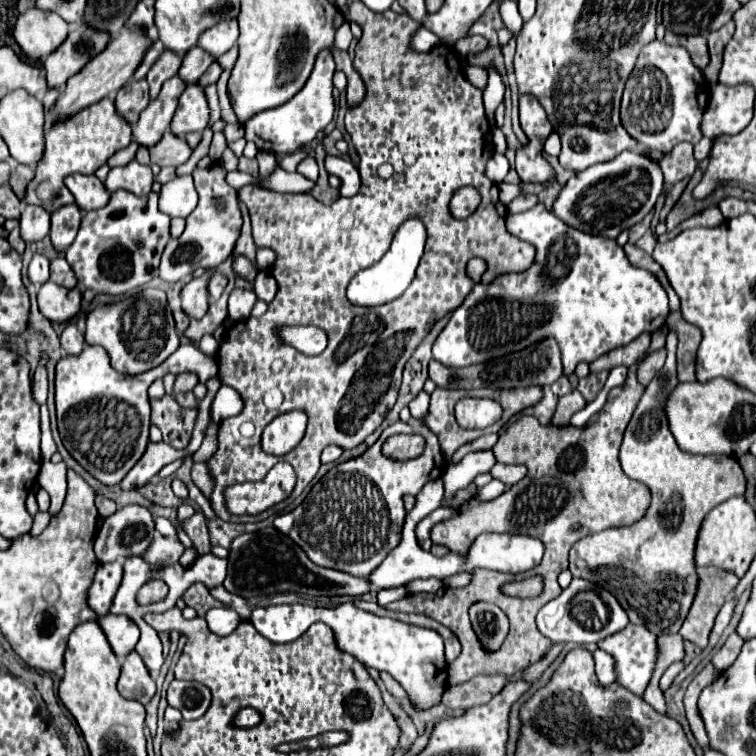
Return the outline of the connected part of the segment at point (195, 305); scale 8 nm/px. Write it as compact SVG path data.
M210 269L210 273L192 279L182 291L180 291L180 299L182 299L182 311L192 317L192 319L202 319L204 313L208 311L208 279L214 273L214 269Z

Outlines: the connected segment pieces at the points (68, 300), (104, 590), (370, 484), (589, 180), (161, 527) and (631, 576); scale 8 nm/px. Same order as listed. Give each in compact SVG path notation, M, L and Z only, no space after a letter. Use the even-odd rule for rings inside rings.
M46 281L44 287L38 291L38 307L42 315L50 321L70 321L78 315L82 301L82 291L78 287L66 289L52 281Z
M106 563L100 565L94 577L94 583L88 591L88 603L98 615L106 615L110 611L110 603L122 581L122 563Z
M398 421L392 427L386 427L380 439L360 457L332 467L296 509L274 519L274 527L288 535L312 563L354 577L366 577L380 565L380 561L384 561L384 555L400 543L400 527L404 525L406 515L402 497L420 493L432 475L440 475L444 467L446 461L438 437L430 429L420 423ZM394 433L422 435L426 441L424 451L408 461L392 461L384 457L382 443Z
M624 151L616 159L612 159L612 163L598 163L596 167L588 167L586 171L570 177L570 181L554 199L552 211L566 225L582 233L616 239L620 231L630 229L632 225L644 219L644 215L654 207L660 191L660 165L644 153Z
M158 517L158 519L156 519L156 531L158 531L160 535L168 537L168 539L176 539L176 541L178 541L176 527L174 527L168 519L164 519L164 517Z
M644 397L640 399L632 421L628 423L622 445L620 445L620 467L622 471L634 479L644 483L650 489L652 503L646 509L644 517L628 527L606 529L596 535L588 535L572 545L570 551L570 573L572 577L580 577L596 583L610 591L622 609L628 613L630 623L644 625L652 633L678 633L686 613L692 605L696 593L696 567L692 563L692 547L696 543L696 535L704 515L720 505L722 501L744 495L744 473L740 465L732 457L724 455L688 455L680 451L672 433L668 431L668 423L664 419L664 411L660 407L660 397Z

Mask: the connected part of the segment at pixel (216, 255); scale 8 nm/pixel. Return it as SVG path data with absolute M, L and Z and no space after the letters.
M212 163L212 167L208 169L194 169L194 185L200 201L196 209L186 217L184 233L176 239L170 239L168 247L162 253L158 267L158 276L162 281L173 283L192 275L198 267L202 267L206 253L210 253L210 267L218 267L234 251L242 227L242 215L238 207L238 191L224 183L224 175L226 169L218 163Z

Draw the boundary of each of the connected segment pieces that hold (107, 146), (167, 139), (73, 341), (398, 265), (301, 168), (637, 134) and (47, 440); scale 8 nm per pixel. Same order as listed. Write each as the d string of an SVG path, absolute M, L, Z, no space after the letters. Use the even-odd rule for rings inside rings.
M102 99L84 111L76 113L74 117L66 121L58 121L52 125L52 129L46 133L46 147L44 155L38 161L36 175L28 185L26 203L40 205L46 211L56 211L62 205L68 205L74 201L70 191L62 185L62 179L70 173L94 173L98 167L102 167L118 149L126 147L132 141L130 125L124 123L114 111L112 99Z
M166 131L164 137L150 147L150 163L156 165L166 165L168 161L172 163L184 163L188 161L192 149L186 145L186 141L178 135L172 135L172 131Z
M68 323L66 329L60 335L60 343L62 343L64 353L78 355L82 351L82 347L84 347L86 341L84 341L84 333L74 323Z
M408 219L406 223L402 223L400 229L396 231L394 241L392 241L390 249L386 251L386 255L372 267L356 273L356 277L350 281L348 299L354 305L364 305L364 307L384 305L384 303L390 303L392 299L398 299L406 291L410 281L414 279L414 271L422 257L424 243L426 243L426 231L418 219Z
M314 157L302 159L300 165L298 165L298 173L302 173L302 175L304 175L306 179L310 179L310 181L316 181L316 179L318 179L318 165L316 165Z
M652 41L642 47L622 97L622 123L644 147L668 153L676 143L700 141L700 119L708 103L708 85L702 71L690 61L684 47Z
M46 404L40 406L40 428L41 428L41 460L42 463L51 460L52 455L56 453L57 446L52 436L50 427L50 414Z

